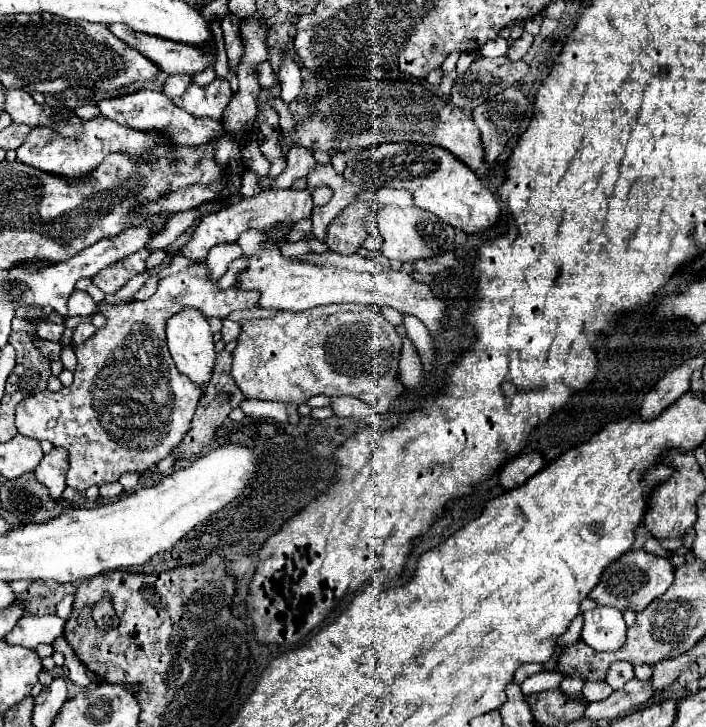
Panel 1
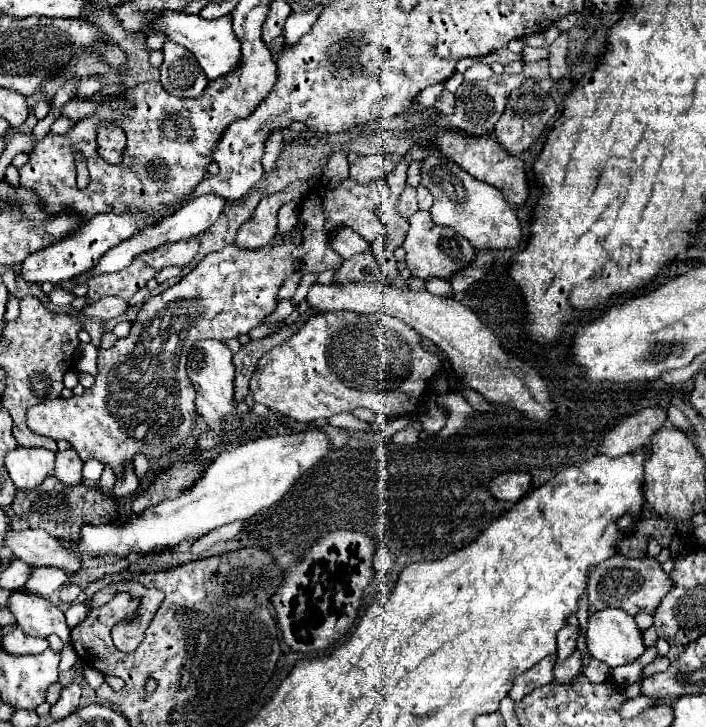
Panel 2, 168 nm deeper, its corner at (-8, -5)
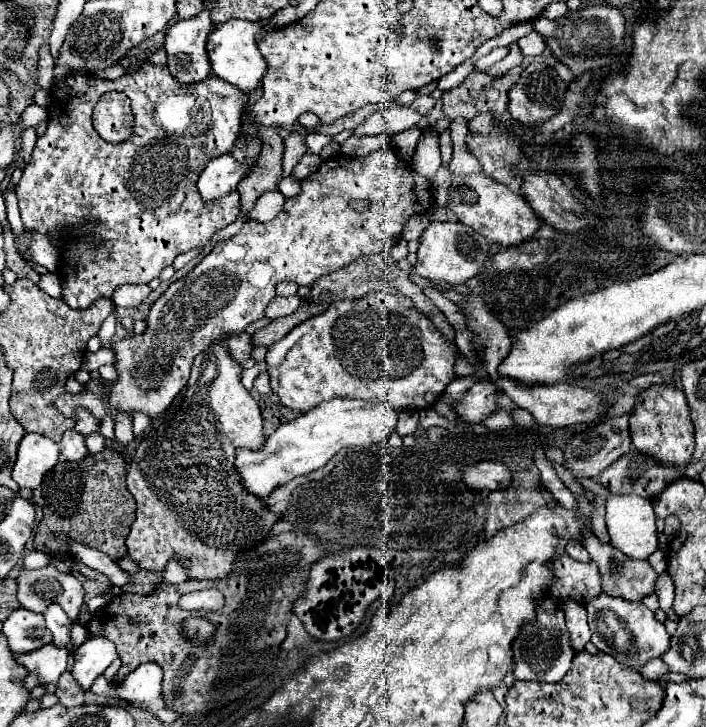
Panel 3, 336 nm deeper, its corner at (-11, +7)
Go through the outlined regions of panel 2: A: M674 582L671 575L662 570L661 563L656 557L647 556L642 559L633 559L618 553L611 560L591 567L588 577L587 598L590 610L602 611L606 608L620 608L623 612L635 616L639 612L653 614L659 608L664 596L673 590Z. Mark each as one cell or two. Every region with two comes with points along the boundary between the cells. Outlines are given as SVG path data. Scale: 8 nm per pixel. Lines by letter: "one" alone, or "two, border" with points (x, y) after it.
A: one

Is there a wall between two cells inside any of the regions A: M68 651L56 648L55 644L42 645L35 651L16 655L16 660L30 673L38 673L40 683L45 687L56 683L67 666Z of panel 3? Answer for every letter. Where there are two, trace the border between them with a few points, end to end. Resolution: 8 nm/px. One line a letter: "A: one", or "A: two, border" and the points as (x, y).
A: one

